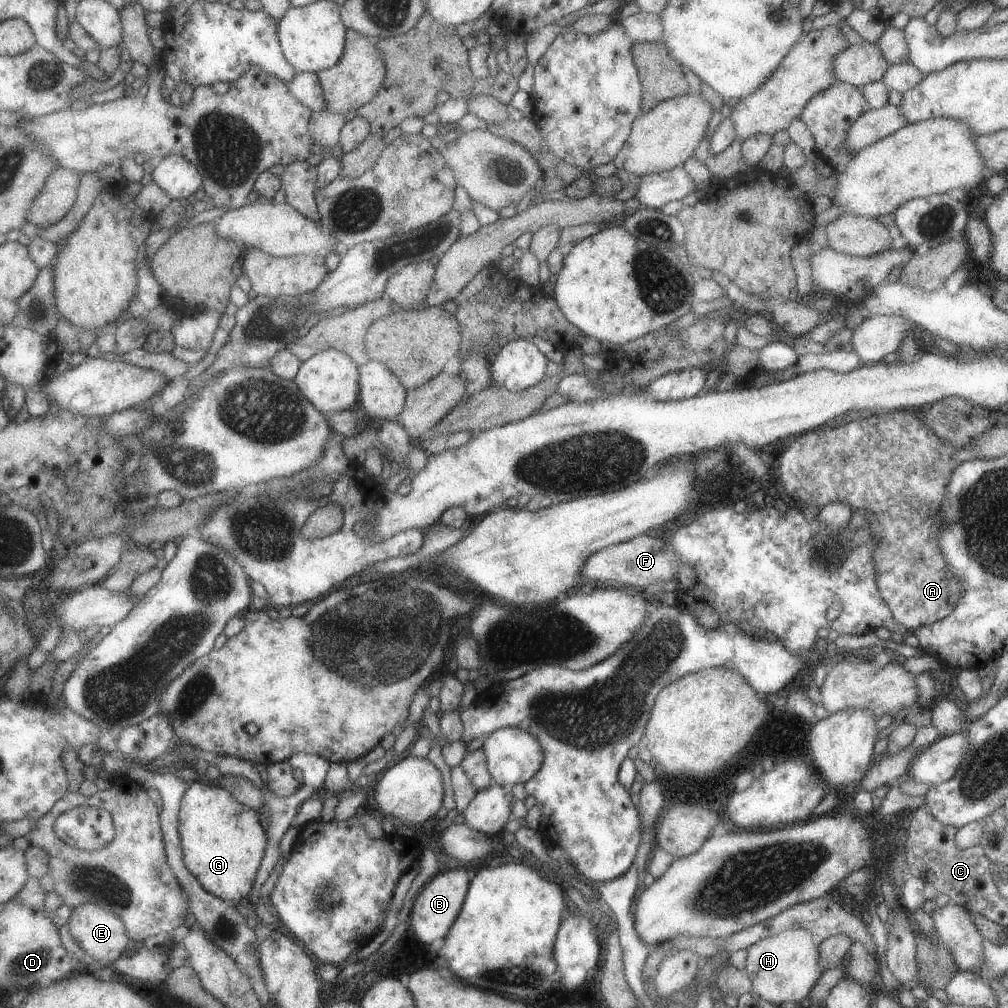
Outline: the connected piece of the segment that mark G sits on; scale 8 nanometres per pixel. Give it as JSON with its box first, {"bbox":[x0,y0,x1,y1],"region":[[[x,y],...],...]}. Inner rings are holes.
{"bbox":[180,778,268,904],"region":[[[204,778],[194,781],[183,799],[180,810],[180,835],[187,868],[210,893],[233,904],[254,897],[258,872],[268,851],[268,830],[263,828],[259,813],[237,800],[237,797],[225,787],[213,786]]]}

